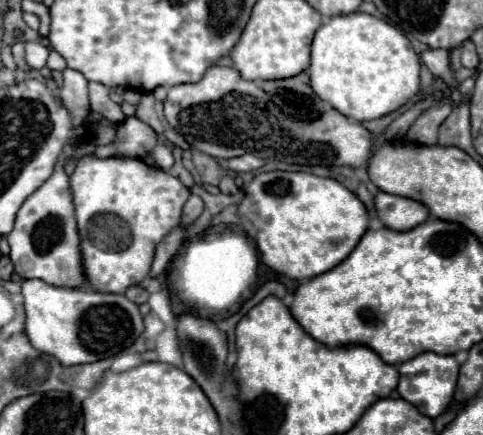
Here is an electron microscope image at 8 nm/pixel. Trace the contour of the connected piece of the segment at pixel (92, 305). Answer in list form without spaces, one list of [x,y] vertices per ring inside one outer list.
[[[42,280],[22,282],[26,324],[30,344],[54,356],[62,366],[98,362],[126,350],[144,330],[142,314],[134,302],[122,294],[104,294],[80,288],[58,288]]]

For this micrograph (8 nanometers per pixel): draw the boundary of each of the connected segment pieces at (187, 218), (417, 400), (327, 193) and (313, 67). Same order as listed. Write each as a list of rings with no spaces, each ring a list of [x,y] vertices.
[[[192,194],[192,196],[186,200],[186,204],[184,204],[182,218],[180,218],[180,226],[182,226],[182,228],[190,226],[190,224],[202,214],[202,210],[204,210],[204,202],[202,202],[202,198]]]
[[[422,352],[422,354],[414,356],[412,360],[400,364],[398,370],[400,370],[398,394],[404,400],[412,402],[428,418],[436,418],[438,414],[442,414],[446,410],[446,406],[452,400],[452,394],[454,394],[454,388],[456,388],[456,380],[458,380],[458,370],[460,370],[454,356]]]
[[[260,172],[244,188],[244,198],[238,204],[238,220],[242,230],[256,242],[262,262],[288,278],[304,280],[314,278],[332,270],[340,264],[358,244],[362,234],[368,230],[368,212],[364,204],[332,178],[320,178],[308,172]]]
[[[364,12],[328,18],[314,36],[308,66],[312,90],[350,120],[376,120],[396,112],[420,90],[420,56],[392,24]]]

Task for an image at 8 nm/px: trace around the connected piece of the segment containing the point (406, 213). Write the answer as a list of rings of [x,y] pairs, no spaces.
[[[378,190],[374,196],[376,216],[384,222],[390,230],[412,230],[414,226],[428,220],[428,208],[420,206],[420,202],[412,202],[410,198],[400,198],[394,194],[386,194]]]

